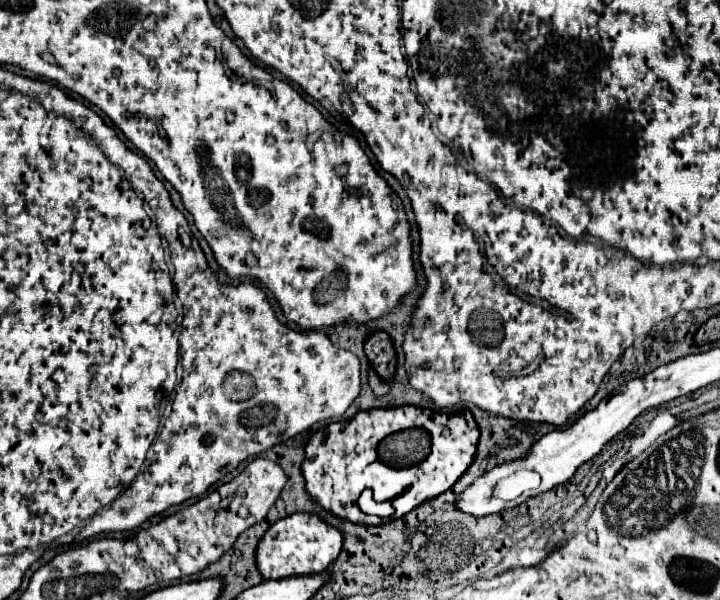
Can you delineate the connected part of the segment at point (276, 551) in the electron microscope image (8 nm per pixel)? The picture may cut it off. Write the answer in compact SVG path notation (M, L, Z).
M296 512L268 528L256 550L256 564L266 580L278 580L290 574L316 574L318 570L326 570L326 566L338 558L342 544L342 530L326 524L316 514Z

